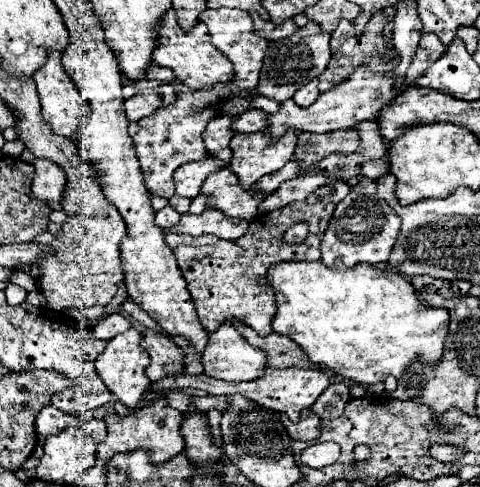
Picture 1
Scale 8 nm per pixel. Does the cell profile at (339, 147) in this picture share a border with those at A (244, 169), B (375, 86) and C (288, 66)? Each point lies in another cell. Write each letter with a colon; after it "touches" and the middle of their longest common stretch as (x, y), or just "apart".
A: touches (295, 145)
B: touches (325, 131)
C: apart

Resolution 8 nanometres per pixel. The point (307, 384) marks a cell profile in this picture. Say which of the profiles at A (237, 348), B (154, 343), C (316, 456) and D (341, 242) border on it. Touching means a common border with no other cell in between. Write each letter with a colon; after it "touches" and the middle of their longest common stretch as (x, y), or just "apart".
A: touches (234, 380)
B: touches (166, 376)
C: apart
D: apart

